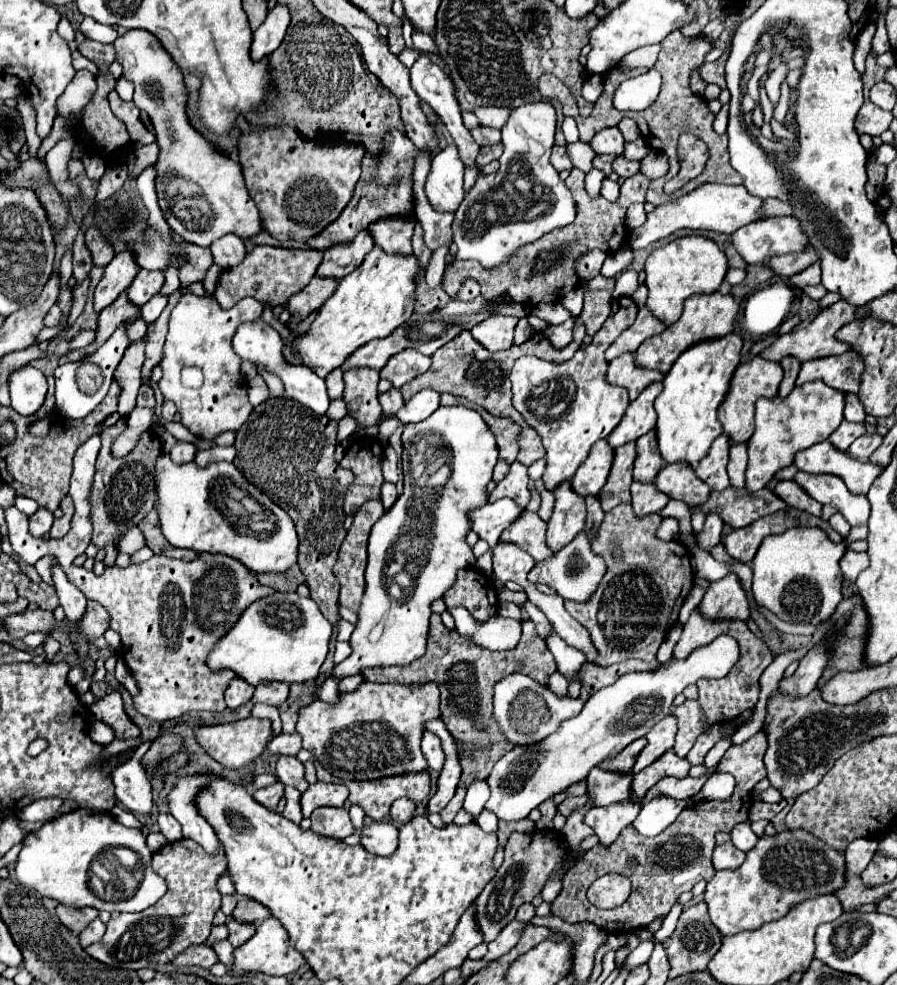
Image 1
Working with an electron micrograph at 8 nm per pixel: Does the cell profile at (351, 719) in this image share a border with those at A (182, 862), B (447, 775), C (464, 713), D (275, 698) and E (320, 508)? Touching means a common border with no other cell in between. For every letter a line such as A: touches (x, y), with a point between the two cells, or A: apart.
A: apart
B: touches (428, 720)
C: touches (413, 685)
D: apart
E: touches (300, 710)

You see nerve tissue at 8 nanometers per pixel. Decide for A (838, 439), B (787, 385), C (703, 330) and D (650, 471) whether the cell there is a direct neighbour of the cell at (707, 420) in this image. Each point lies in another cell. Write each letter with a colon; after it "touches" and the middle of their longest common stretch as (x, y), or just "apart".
A: apart
B: apart
C: touches (696, 344)
D: touches (657, 447)

